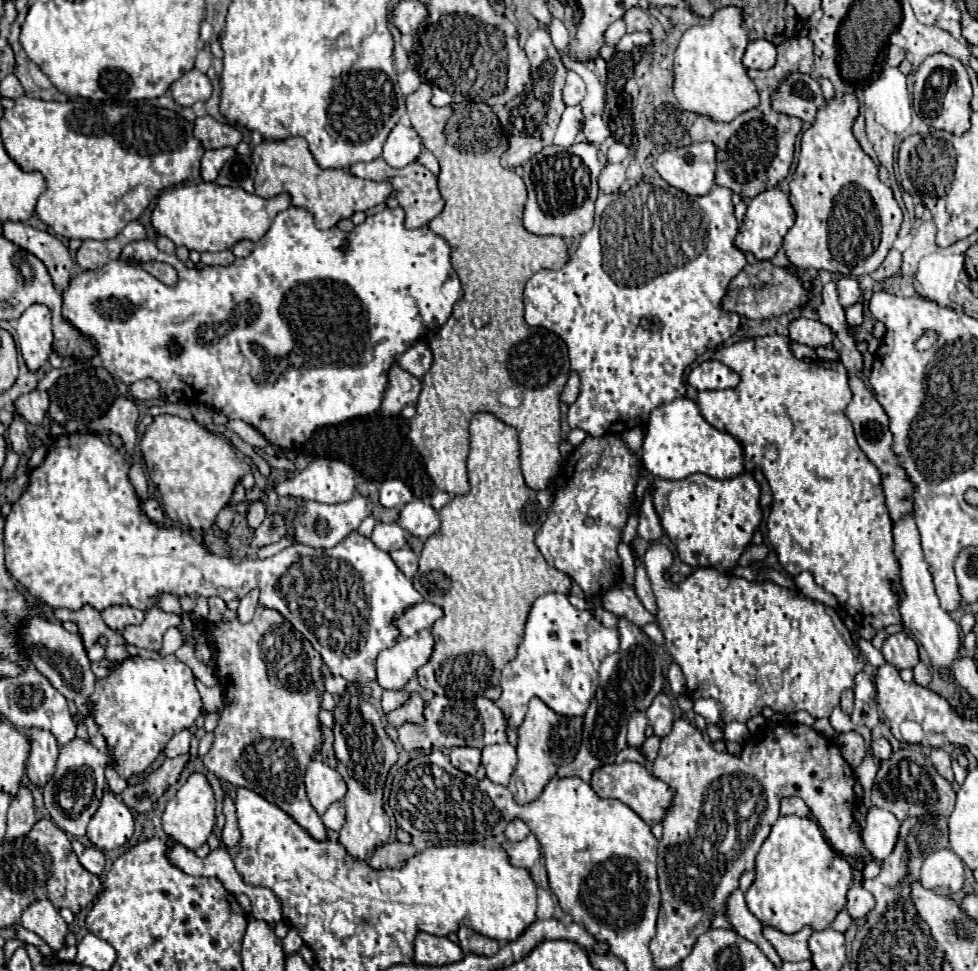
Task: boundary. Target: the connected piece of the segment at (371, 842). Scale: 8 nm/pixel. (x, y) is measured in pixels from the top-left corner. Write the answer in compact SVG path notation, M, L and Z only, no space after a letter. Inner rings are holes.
M346 694L338 700L332 714L336 720L334 750L338 758L338 772L348 784L348 792L344 796L346 824L340 830L338 842L356 860L368 860L368 854L382 846L390 836L390 818L384 812L384 782L390 768L398 760L398 752L394 742L384 732L378 712L366 698L360 698L360 706L352 706L350 694ZM350 714L354 714L354 718Z

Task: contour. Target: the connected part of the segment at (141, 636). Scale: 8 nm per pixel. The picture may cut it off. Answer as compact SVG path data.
M154 606L150 608L150 612L146 612L142 624L122 628L120 636L126 640L126 644L158 652L162 646L162 634L172 626L180 628L180 624L182 624L182 618L178 614L170 614Z

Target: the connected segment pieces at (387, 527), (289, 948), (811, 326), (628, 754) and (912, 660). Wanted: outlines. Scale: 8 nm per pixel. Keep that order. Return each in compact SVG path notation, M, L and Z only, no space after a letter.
M392 522L392 524L376 524L374 532L372 532L372 542L386 550L386 552L392 552L392 550L398 550L398 548L406 548L406 538L404 538L404 530Z
M290 928L288 934L284 936L282 944L284 944L284 952L286 952L286 954L292 954L292 952L298 952L304 942L302 942L302 938L298 936L298 930L296 930L296 928Z
M798 318L790 324L790 338L798 344L806 344L810 348L820 348L820 346L830 346L834 336L828 326L824 326L818 320L806 320Z
M626 746L618 756L616 756L616 762L620 764L620 762L626 762L626 760L634 760L634 762L638 762L638 764L648 764L646 760L644 760L644 756L636 750L636 748L630 748L630 746Z
M898 632L898 634L888 636L886 642L882 644L882 654L884 654L886 662L896 666L898 670L914 668L920 662L918 660L918 646L906 632Z

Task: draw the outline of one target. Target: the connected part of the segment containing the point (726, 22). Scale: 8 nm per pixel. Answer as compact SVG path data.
M726 6L720 8L708 18L704 24L696 24L688 28L678 44L678 50L674 54L674 94L682 106L682 110L696 112L710 116L716 122L730 122L742 112L748 112L750 108L758 106L758 90L752 84L752 80L746 74L746 68L742 66L742 56L748 46L748 30L742 22L742 10L738 6Z

